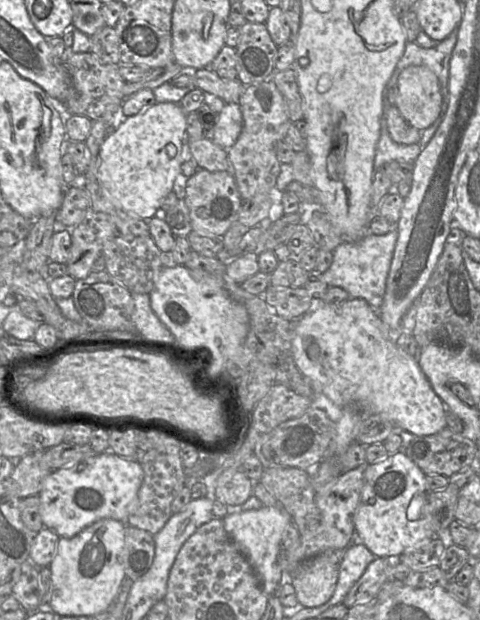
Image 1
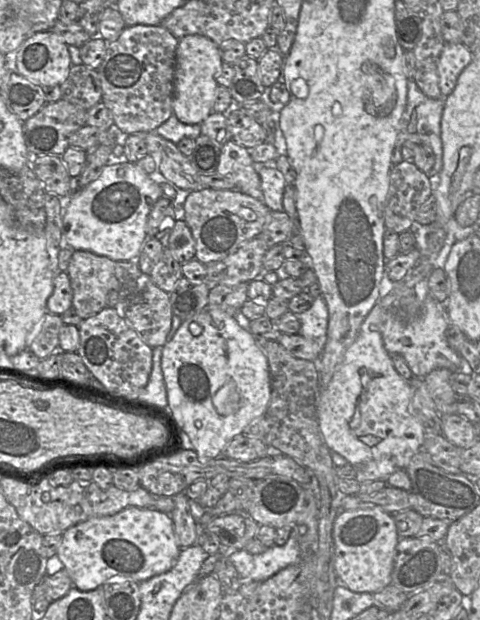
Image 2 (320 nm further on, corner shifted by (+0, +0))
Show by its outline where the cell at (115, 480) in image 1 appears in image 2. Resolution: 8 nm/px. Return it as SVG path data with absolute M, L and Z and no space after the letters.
M128 507L114 515L93 517L67 529L62 534L57 555L73 585L81 591L93 591L112 577L122 577L140 584L163 574L175 565L180 552L170 514L155 509Z

